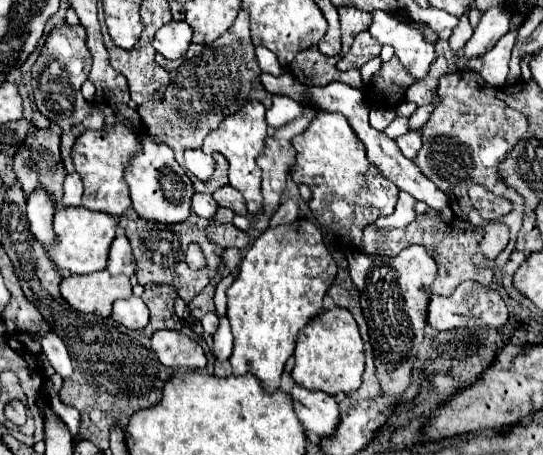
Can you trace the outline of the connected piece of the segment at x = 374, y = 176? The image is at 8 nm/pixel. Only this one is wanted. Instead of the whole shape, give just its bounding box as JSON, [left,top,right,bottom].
[290,112,398,248]

